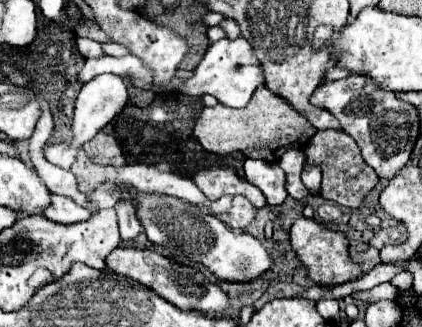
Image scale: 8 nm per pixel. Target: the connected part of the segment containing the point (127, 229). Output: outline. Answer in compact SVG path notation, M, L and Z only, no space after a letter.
M126 200L126 202L118 202L116 210L118 210L118 224L120 224L120 236L122 240L132 240L134 236L138 236L138 232L142 230L140 220L136 218L136 206Z

